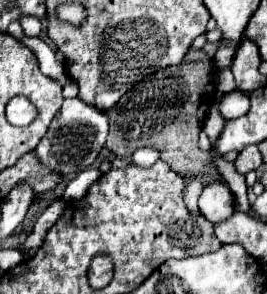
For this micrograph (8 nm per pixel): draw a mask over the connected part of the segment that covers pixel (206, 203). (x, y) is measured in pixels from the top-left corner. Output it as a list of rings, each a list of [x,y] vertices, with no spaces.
[[[211,182],[203,186],[199,196],[199,210],[209,222],[221,222],[235,212],[235,200],[225,182]]]

